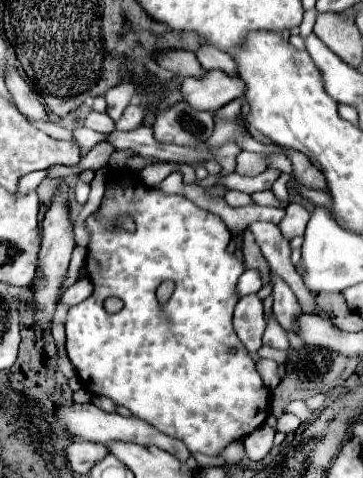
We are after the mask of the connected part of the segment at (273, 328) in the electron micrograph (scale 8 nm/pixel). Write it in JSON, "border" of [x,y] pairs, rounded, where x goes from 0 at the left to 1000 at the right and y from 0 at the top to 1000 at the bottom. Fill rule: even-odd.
{"border":[[[749,665],[733,682],[733,695],[727,695],[727,720],[749,724],[749,728],[766,728],[766,732],[793,732],[793,707],[788,707],[788,690]]]}

